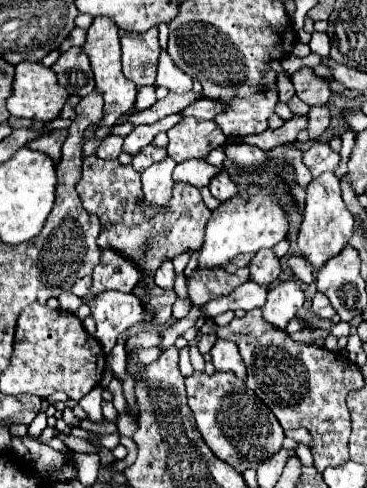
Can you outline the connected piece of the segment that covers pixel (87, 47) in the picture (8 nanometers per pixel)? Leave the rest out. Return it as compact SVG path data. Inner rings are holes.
M95 18L93 24L87 30L87 40L81 46L81 50L87 52L89 62L91 62L91 70L95 74L95 84L97 90L103 92L105 98L105 106L103 106L103 118L97 126L89 128L89 138L95 136L95 130L101 126L113 126L123 114L127 114L133 108L135 102L135 94L137 88L133 88L133 84L129 84L129 80L125 80L125 74L121 72L121 46L119 46L119 28L117 24L113 24L113 20L109 18Z

